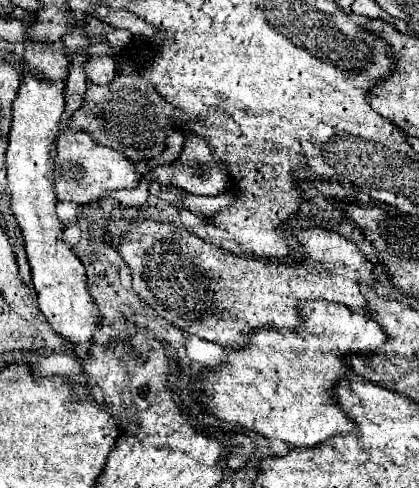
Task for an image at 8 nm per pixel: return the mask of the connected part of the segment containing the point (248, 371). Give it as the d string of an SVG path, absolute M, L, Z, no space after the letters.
M312 300L300 304L300 312L304 316L304 328L296 328L296 332L288 332L286 328L280 332L264 328L254 330L248 348L230 352L228 362L220 370L204 372L204 384L196 384L194 390L204 390L204 404L208 412L226 422L242 424L262 436L276 436L294 448L314 448L332 436L346 436L350 432L356 432L356 422L346 416L332 394L336 382L346 378L352 370L348 364L350 358L356 354L372 354L382 344L386 344L388 334L370 316L358 314L344 304Z

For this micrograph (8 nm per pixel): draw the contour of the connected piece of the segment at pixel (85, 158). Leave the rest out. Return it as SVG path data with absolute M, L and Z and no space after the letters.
M68 130L66 134L58 136L56 146L58 146L58 156L54 166L54 174L56 174L54 190L58 200L90 204L104 196L110 196L112 190L136 188L138 182L144 178L144 174L136 170L136 162L132 162L126 154L96 142L92 134L84 130Z

